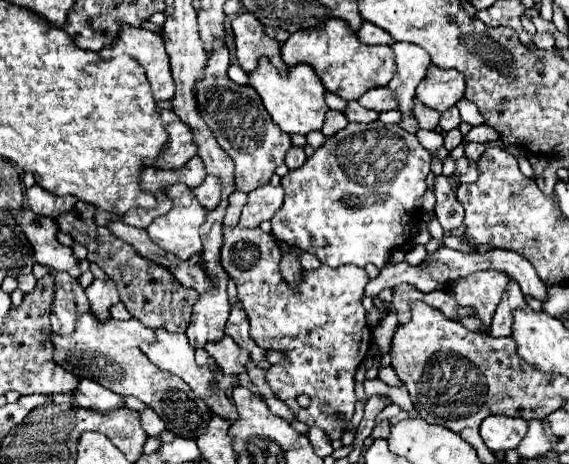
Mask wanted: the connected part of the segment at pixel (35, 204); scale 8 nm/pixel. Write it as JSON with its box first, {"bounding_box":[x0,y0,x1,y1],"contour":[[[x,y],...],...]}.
{"bounding_box":[25,185,77,219],"contour":[[[33,185],[25,191],[25,197],[27,197],[27,205],[29,209],[35,213],[35,215],[43,215],[43,217],[51,217],[51,219],[57,219],[59,215],[71,211],[77,203],[77,197],[57,197],[57,195],[51,195],[47,191],[43,191],[39,185]]]}

